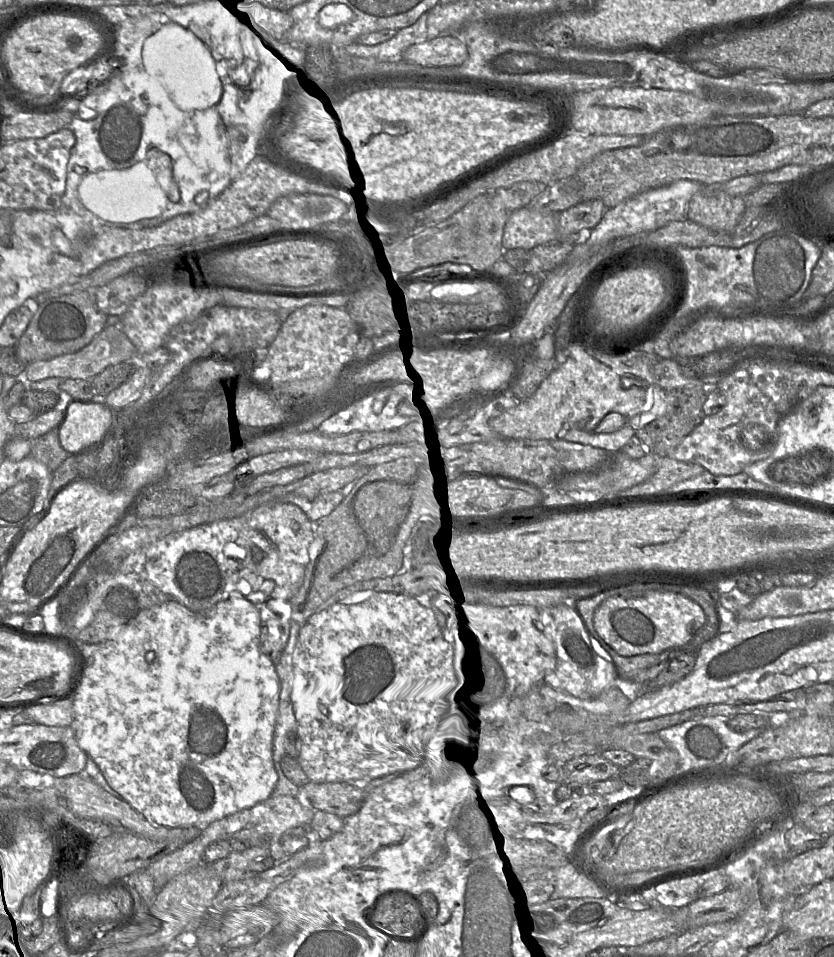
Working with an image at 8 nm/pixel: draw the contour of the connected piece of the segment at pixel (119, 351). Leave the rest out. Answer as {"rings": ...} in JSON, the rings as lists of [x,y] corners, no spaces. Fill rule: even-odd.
{"rings":[[[108,323],[88,345],[79,351],[29,363],[15,379],[16,382],[22,382],[22,378],[25,375],[30,381],[39,381],[51,377],[92,380],[106,367],[119,363],[126,358],[137,359],[138,357],[139,354],[136,348],[120,325],[118,323]]]}

